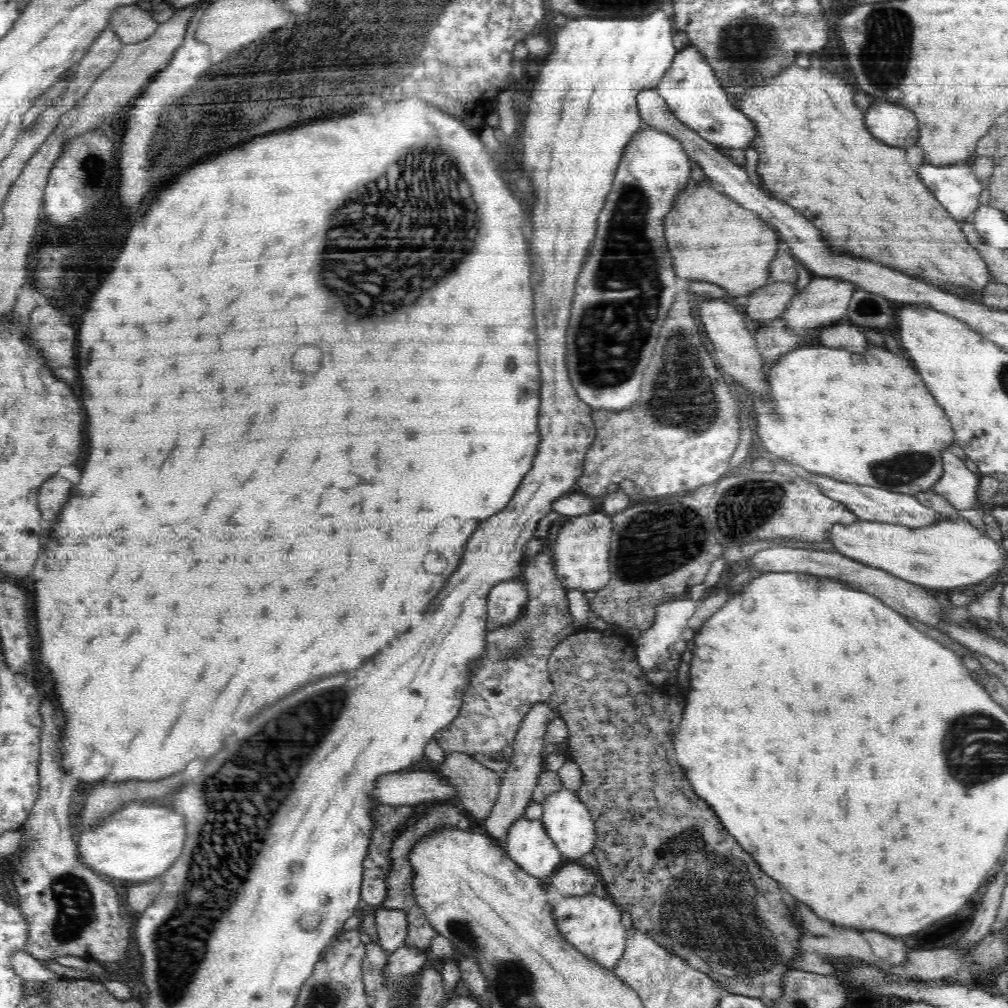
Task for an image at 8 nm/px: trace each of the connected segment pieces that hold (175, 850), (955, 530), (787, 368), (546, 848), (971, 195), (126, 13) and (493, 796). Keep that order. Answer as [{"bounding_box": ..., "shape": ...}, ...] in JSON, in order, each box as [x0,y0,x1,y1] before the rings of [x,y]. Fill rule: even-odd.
[{"bounding_box":[76,804,184,881],"shape":[[[128,804],[98,826],[76,836],[79,862],[100,876],[147,881],[161,876],[180,856],[184,844],[184,818],[156,804]]]},{"bounding_box":[829,518,1006,589],"shape":[[[962,518],[943,519],[940,523],[926,526],[925,528],[912,529],[903,525],[882,522],[857,521],[844,526],[836,524],[829,530],[830,544],[834,550],[857,560],[862,564],[880,568],[898,578],[927,589],[959,589],[966,585],[978,584],[991,574],[1000,573],[1000,568],[1005,564],[1006,553],[1001,543],[996,543],[986,533],[981,533]]]},{"bounding_box":[750,343,955,496],"shape":[[[817,343],[796,348],[796,350],[778,357],[766,372],[770,402],[758,397],[758,395],[750,396],[754,402],[754,410],[756,410],[756,426],[758,427],[756,432],[758,433],[758,438],[762,440],[762,446],[768,450],[769,455],[776,456],[782,461],[790,462],[790,465],[798,465],[804,471],[812,473],[812,475],[822,475],[834,480],[842,480],[842,482],[847,484],[884,489],[898,494],[915,496],[920,492],[926,492],[926,490],[932,489],[934,484],[942,477],[944,468],[941,452],[944,449],[948,449],[950,444],[955,442],[954,429],[948,415],[936,404],[936,400],[926,390],[926,386],[924,386],[922,378],[918,376],[918,371],[914,368],[910,358],[906,359],[902,355],[894,355],[887,349],[875,347],[870,343],[866,346],[866,350],[868,352],[858,354],[843,348],[827,347]]]},{"bounding_box":[501,820,566,881],"shape":[[[515,820],[501,845],[522,870],[541,881],[552,877],[566,862],[541,820]]]},{"bounding_box":[917,161,982,221],"shape":[[[971,161],[933,165],[924,162],[917,173],[934,198],[958,221],[968,221],[978,208],[982,185],[971,169]]]},{"bounding_box":[110,5,159,44],"shape":[[[136,5],[122,6],[112,12],[110,30],[114,31],[121,42],[126,44],[138,44],[152,36],[159,27],[158,21],[150,15],[150,12],[140,9]]]},{"bounding_box":[439,753,502,825],"shape":[[[464,753],[448,754],[439,766],[439,770],[446,776],[447,782],[455,788],[456,798],[462,804],[462,808],[467,811],[466,815],[477,825],[484,822],[490,816],[492,807],[498,798],[502,775],[486,768],[472,755]]]}]

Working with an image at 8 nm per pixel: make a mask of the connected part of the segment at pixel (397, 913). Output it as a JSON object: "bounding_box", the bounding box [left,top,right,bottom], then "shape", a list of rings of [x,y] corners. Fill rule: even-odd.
{"bounding_box":[375,908,408,953],"shape":[[[378,908],[375,912],[375,930],[378,933],[378,945],[386,953],[394,953],[404,946],[407,938],[408,921],[405,912],[396,909]]]}

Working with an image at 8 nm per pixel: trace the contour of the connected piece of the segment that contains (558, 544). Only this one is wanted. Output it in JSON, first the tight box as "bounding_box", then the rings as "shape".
{"bounding_box":[552,512,612,593],"shape":[[[604,512],[570,517],[558,531],[552,544],[553,564],[562,586],[586,593],[598,592],[610,582],[609,552],[612,532],[610,515]]]}

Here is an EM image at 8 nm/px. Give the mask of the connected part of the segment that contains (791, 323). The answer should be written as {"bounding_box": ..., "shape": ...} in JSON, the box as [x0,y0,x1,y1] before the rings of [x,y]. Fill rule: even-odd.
{"bounding_box":[782,277,858,333],"shape":[[[832,277],[812,279],[802,291],[794,295],[786,310],[782,312],[782,319],[786,320],[786,327],[794,333],[810,333],[823,325],[835,324],[845,320],[845,314],[853,292],[858,288],[854,283]]]}

